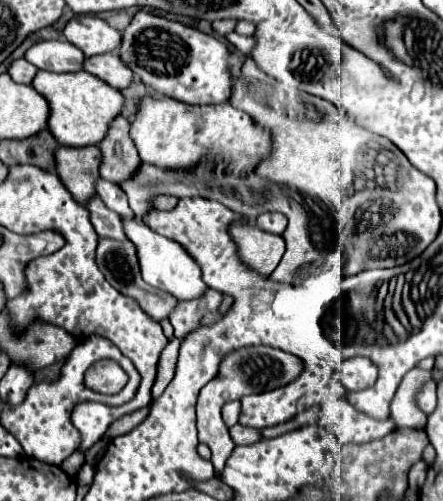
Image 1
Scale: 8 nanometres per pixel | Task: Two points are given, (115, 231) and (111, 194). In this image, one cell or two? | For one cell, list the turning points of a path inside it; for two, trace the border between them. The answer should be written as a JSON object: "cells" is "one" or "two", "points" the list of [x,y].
{"cells":"two","points":[[96,194],[101,197],[103,203],[109,209],[117,213],[121,221]]}

